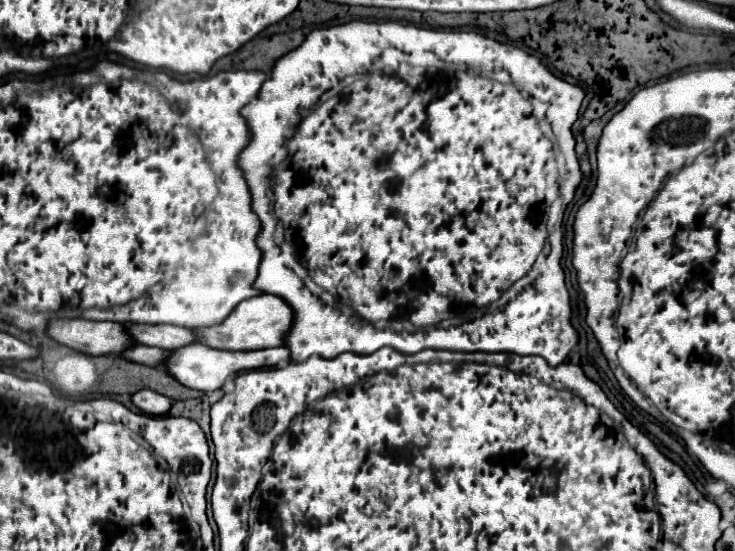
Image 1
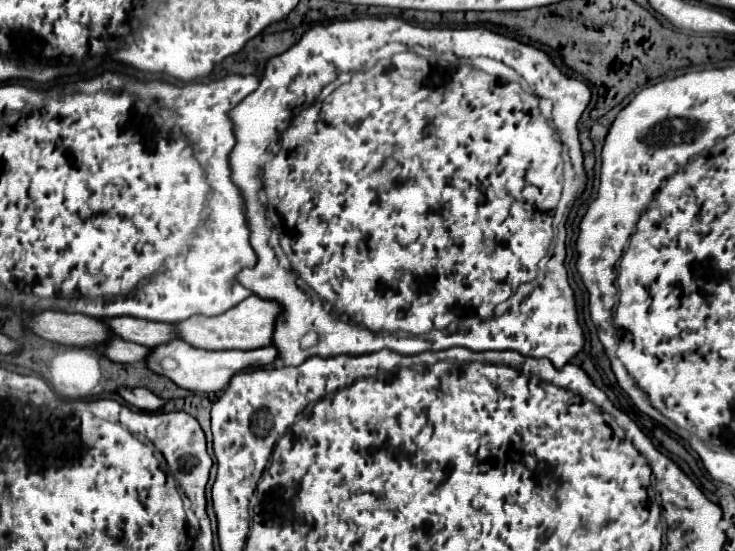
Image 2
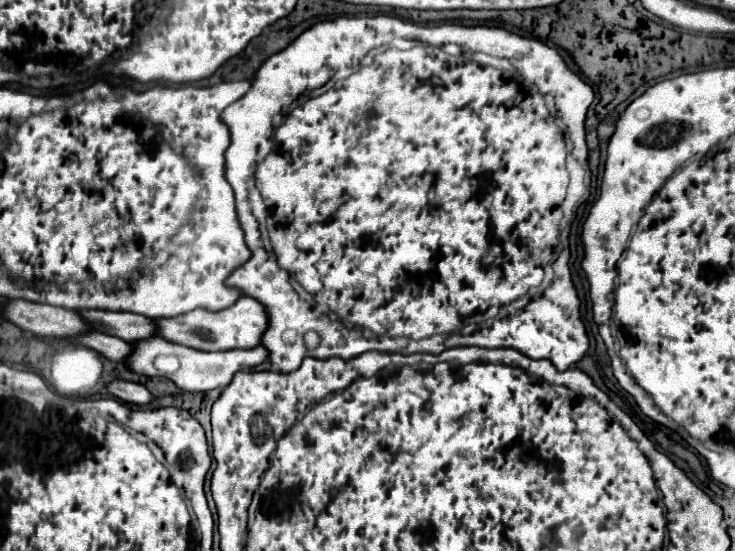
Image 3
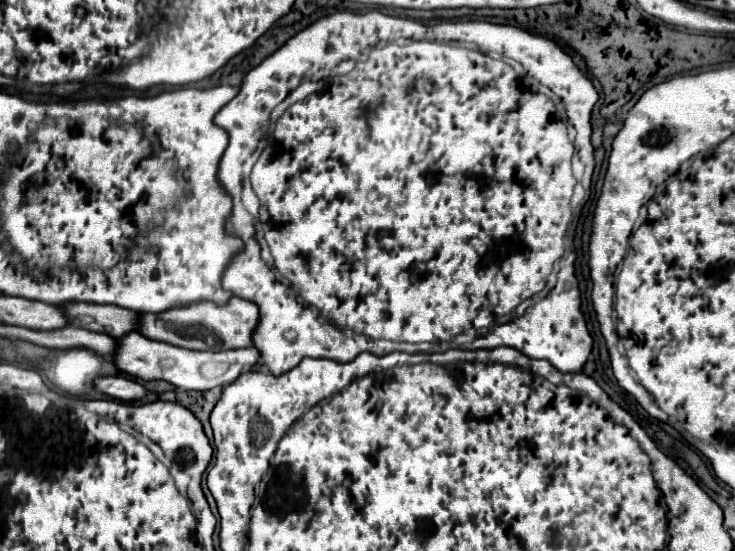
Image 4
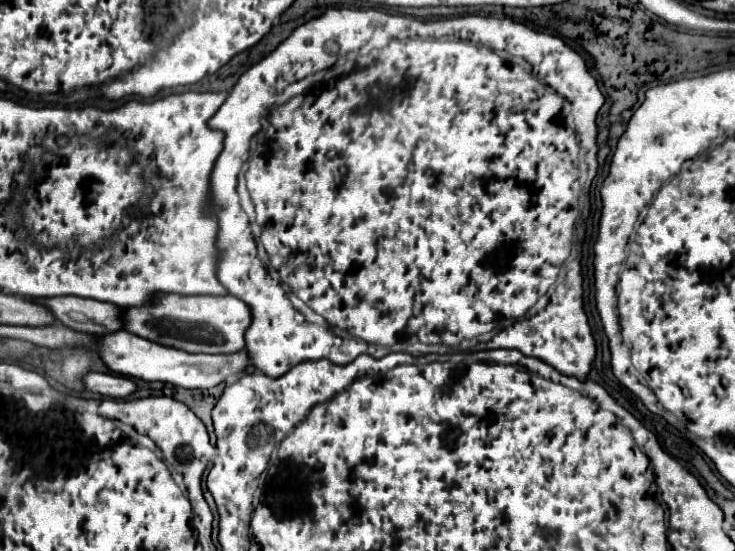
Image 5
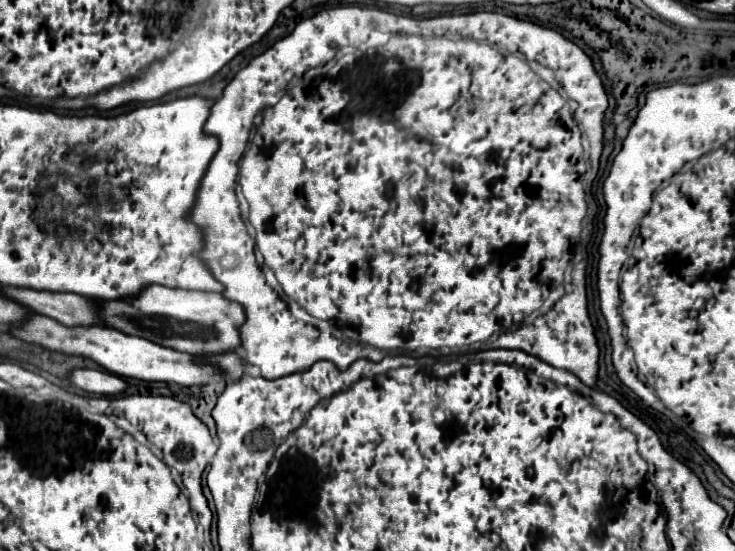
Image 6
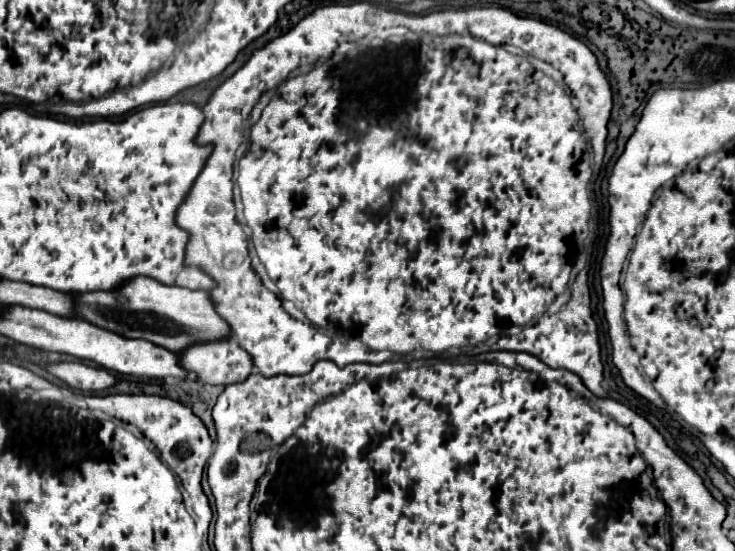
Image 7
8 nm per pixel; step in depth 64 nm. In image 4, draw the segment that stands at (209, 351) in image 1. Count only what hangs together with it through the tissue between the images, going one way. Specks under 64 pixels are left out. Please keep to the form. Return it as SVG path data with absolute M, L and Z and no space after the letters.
M128 332L128 336L122 336L118 340L120 340L120 352L112 356L112 362L120 372L142 380L166 380L182 390L212 390L216 386L232 384L242 372L250 370L260 358L256 348L224 350L224 352L194 352L166 342L144 338L138 332Z

